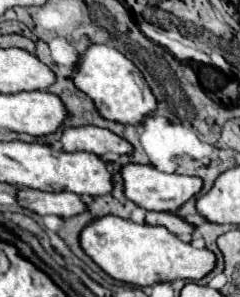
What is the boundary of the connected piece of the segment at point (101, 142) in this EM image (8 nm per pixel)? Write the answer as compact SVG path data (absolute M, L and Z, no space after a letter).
M91 125L65 129L61 135L61 145L63 145L63 151L71 151L71 153L87 151L95 155L103 155L103 153L125 155L133 151L133 147L125 139L119 139L119 135Z

